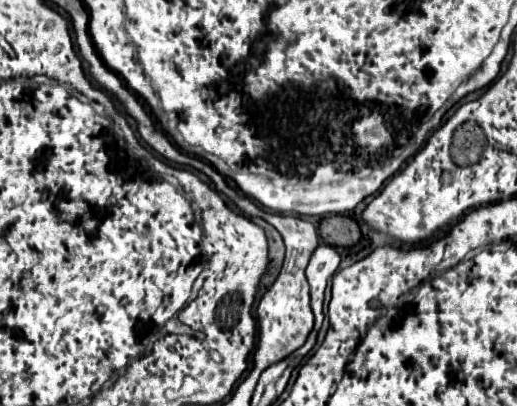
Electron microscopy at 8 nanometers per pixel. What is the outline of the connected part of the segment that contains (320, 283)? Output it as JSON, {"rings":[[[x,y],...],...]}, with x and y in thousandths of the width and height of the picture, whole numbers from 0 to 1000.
{"rings":[[[621,599],[621,608],[609,613],[598,653],[594,653],[594,692],[602,702],[602,756],[613,756],[609,781],[609,810],[625,796],[625,722],[632,707],[632,687],[652,667],[656,658],[656,623],[648,608]]]}

